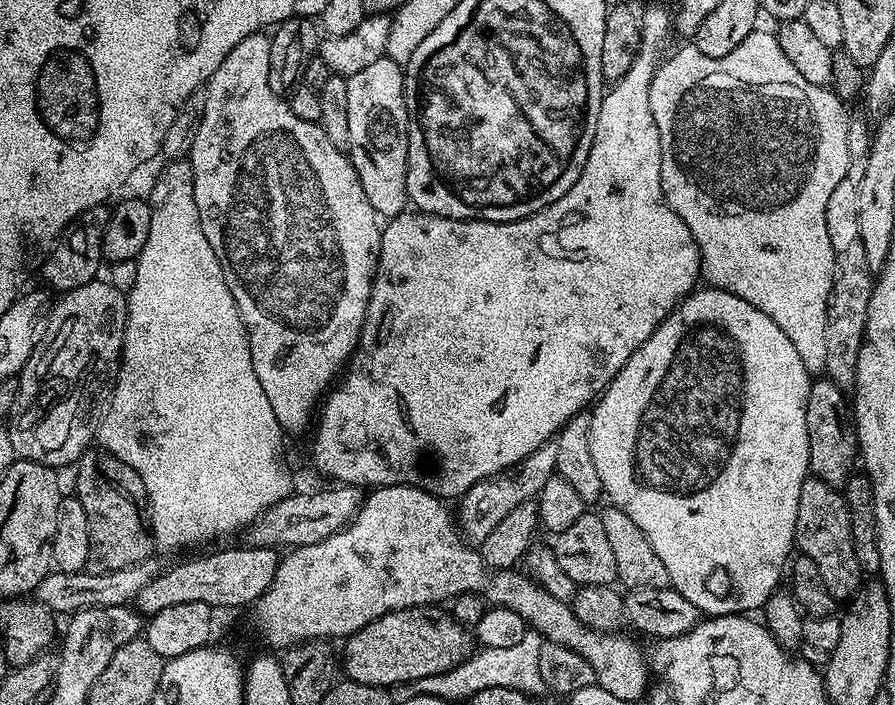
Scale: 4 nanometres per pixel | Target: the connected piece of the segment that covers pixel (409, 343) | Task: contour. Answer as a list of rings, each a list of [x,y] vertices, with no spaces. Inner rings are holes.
[[[652,8],[648,13],[643,13],[640,30],[640,50],[634,58],[634,64],[621,80],[615,81],[605,91],[598,114],[598,126],[594,130],[594,142],[590,146],[584,169],[578,174],[574,186],[562,194],[562,198],[520,220],[451,220],[448,216],[405,210],[383,225],[376,277],[372,279],[372,293],[368,299],[368,312],[364,316],[364,328],[360,331],[360,343],[356,345],[342,379],[327,393],[315,425],[312,460],[322,475],[332,479],[329,481],[359,486],[412,484],[432,496],[463,496],[470,486],[482,482],[487,476],[504,472],[534,454],[538,446],[549,443],[555,437],[565,422],[585,411],[619,374],[622,366],[626,366],[628,359],[652,337],[656,327],[668,319],[676,305],[697,287],[696,280],[700,276],[698,242],[686,222],[664,200],[660,181],[660,135],[654,114],[650,114],[648,101],[650,82],[662,60],[660,47],[664,39],[674,32],[673,17],[664,8]]]

